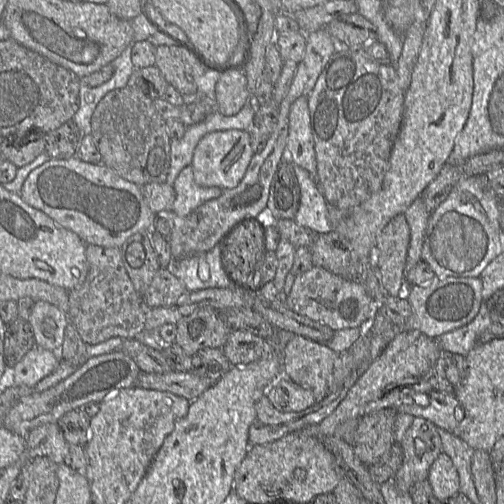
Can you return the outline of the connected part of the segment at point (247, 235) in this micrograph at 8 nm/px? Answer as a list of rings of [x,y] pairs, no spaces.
[[[244,219],[221,240],[221,261],[234,284],[262,286],[261,270],[267,253],[265,227],[256,219]]]

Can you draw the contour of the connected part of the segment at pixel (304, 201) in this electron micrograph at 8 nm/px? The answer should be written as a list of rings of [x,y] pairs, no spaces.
[[[294,163],[293,168],[301,194],[294,222],[318,234],[332,231],[328,218],[328,203],[320,187],[306,170]]]

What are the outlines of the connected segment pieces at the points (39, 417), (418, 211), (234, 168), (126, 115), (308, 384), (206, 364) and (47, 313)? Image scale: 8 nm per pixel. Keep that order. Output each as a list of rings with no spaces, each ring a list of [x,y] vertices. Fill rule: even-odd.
[[[119,349],[94,356],[55,386],[22,398],[10,409],[2,425],[8,430],[25,437],[38,426],[58,423],[61,417],[70,410],[82,408],[92,402],[101,403],[115,391],[133,387],[139,373],[140,369],[136,363]]]
[[[419,196],[404,213],[410,230],[410,241],[404,268],[405,279],[408,271],[422,261],[423,240],[431,212],[432,211],[429,211],[426,207],[422,197]]]
[[[249,131],[210,132],[200,139],[194,149],[191,162],[194,180],[201,187],[234,188],[244,177],[253,155]]]
[[[136,86],[109,91],[97,104],[90,120],[93,142],[102,156],[102,163],[120,177],[138,186],[148,183],[165,183],[170,168],[170,137],[166,121],[156,111],[153,100]]]
[[[293,335],[281,350],[287,380],[311,390],[316,403],[329,394],[329,381],[339,354],[326,343]]]
[[[204,348],[192,356],[192,366],[189,372],[208,379],[213,385],[231,368],[232,365],[222,348]]]
[[[35,302],[28,320],[34,333],[35,345],[59,352],[63,344],[65,329],[70,323],[67,313],[45,302]]]

